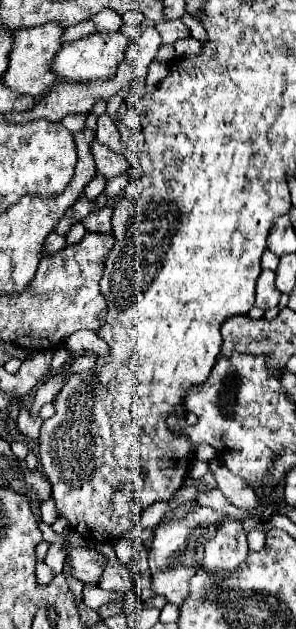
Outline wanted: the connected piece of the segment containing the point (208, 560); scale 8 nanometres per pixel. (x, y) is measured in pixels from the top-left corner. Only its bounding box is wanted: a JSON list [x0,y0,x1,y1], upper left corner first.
[202,518,248,574]

